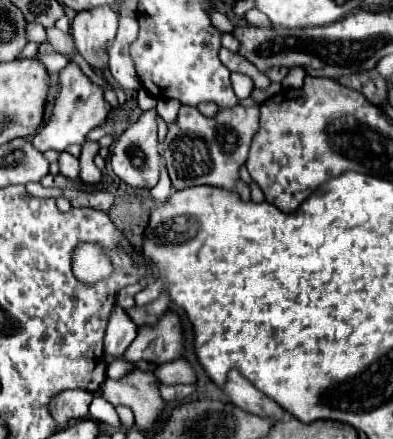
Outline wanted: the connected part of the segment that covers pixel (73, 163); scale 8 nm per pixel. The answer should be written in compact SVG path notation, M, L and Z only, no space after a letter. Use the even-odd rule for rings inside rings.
M63 152L59 156L59 168L61 168L63 176L79 178L79 158L77 156L71 156L69 152Z

